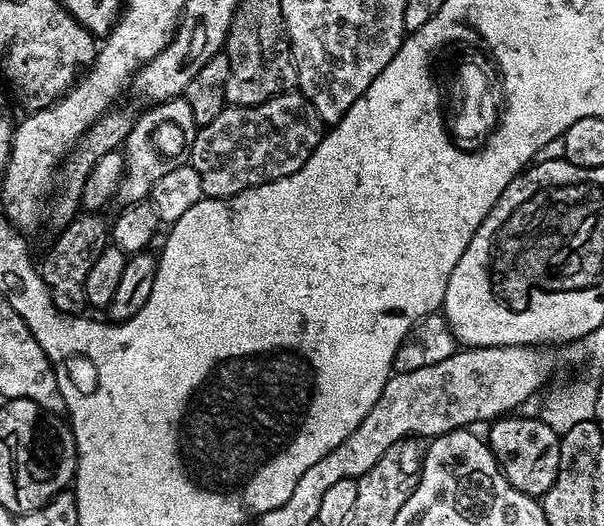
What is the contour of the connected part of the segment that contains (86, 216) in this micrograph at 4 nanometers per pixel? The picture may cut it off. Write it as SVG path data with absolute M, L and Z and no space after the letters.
M79 212L67 226L55 234L55 243L48 248L43 262L41 258L41 273L51 299L65 314L79 314L87 306L85 280L89 276L89 268L93 268L93 260L97 260L97 256L101 256L101 252L109 244L109 222L103 216L99 212Z

